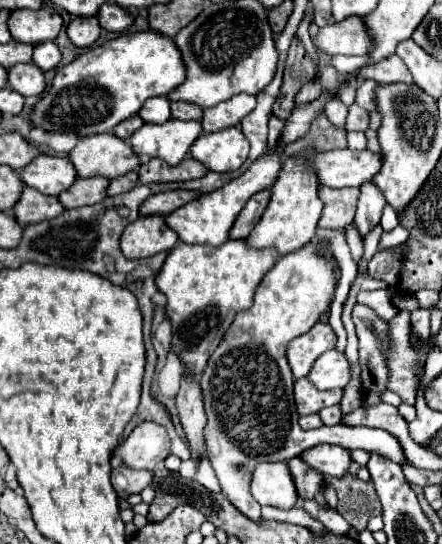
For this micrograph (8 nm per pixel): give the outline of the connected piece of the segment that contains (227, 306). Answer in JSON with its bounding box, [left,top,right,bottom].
[157,240,277,378]

